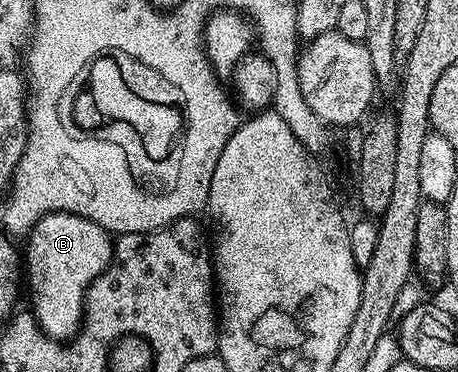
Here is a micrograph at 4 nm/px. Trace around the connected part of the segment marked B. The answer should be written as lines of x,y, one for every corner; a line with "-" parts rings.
47,213
38,219
26,237
28,250
22,253
26,266
26,293
32,296
31,312
47,337
71,339
84,316
88,284
112,261
113,238
98,223
77,213

